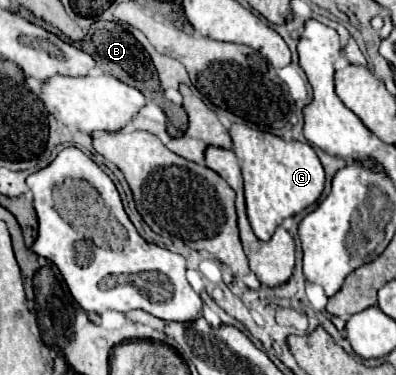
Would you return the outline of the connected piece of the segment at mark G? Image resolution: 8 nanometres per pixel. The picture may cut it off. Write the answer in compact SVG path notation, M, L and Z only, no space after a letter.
M233 124L229 134L245 180L245 202L251 228L259 240L269 240L285 218L303 212L319 200L325 188L325 170L309 144L287 142L243 124Z

